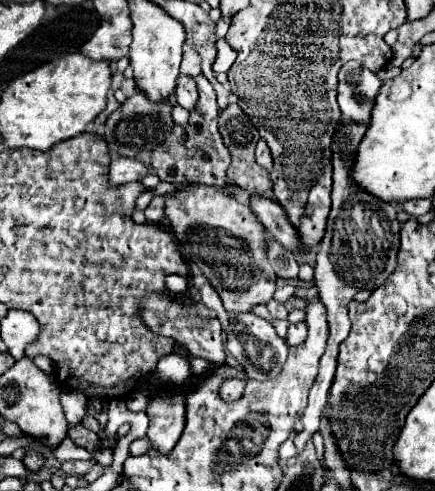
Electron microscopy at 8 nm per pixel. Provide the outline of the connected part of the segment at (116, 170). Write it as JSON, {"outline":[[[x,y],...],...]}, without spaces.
{"outline":[[[116,158],[116,160],[110,162],[108,178],[114,186],[122,186],[122,184],[128,184],[128,182],[138,182],[146,174],[148,174],[148,170],[142,162],[132,160],[132,158]]]}

